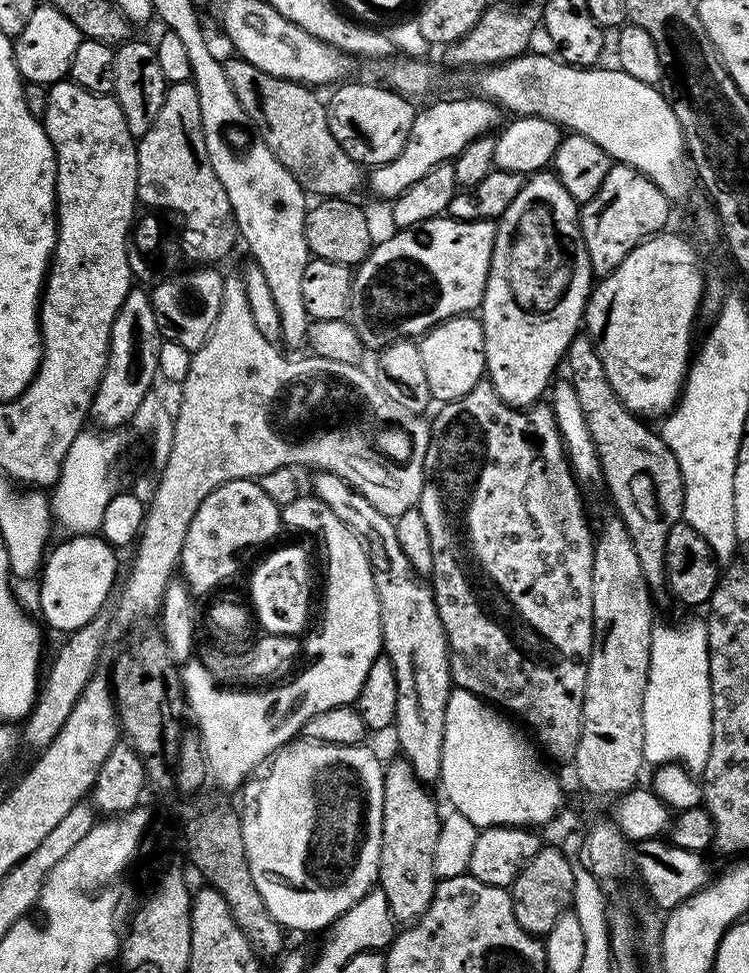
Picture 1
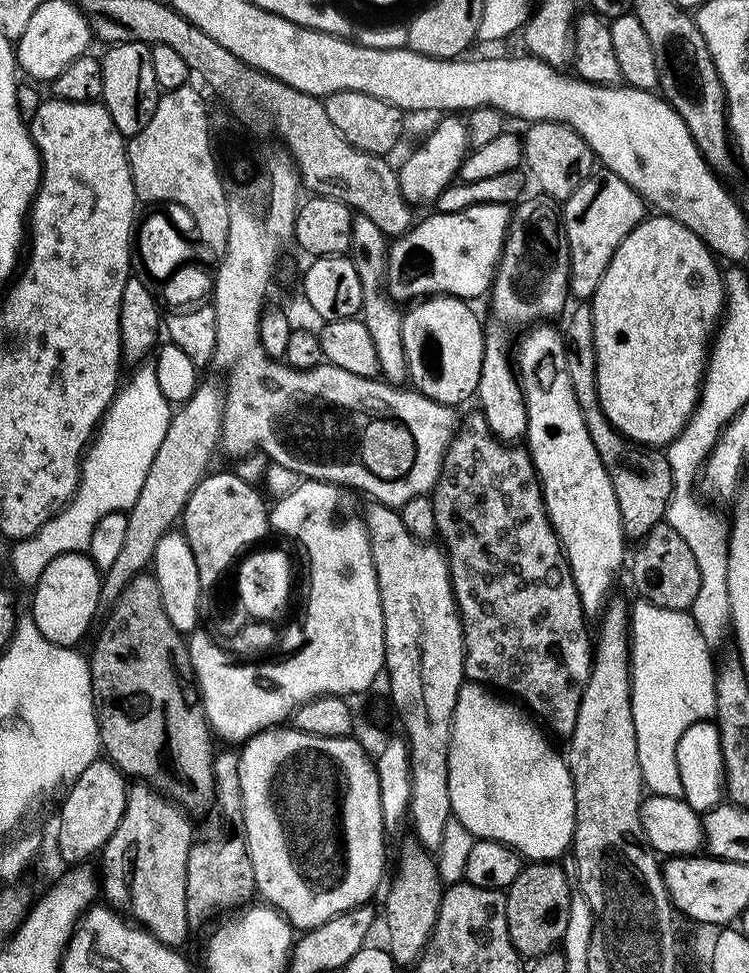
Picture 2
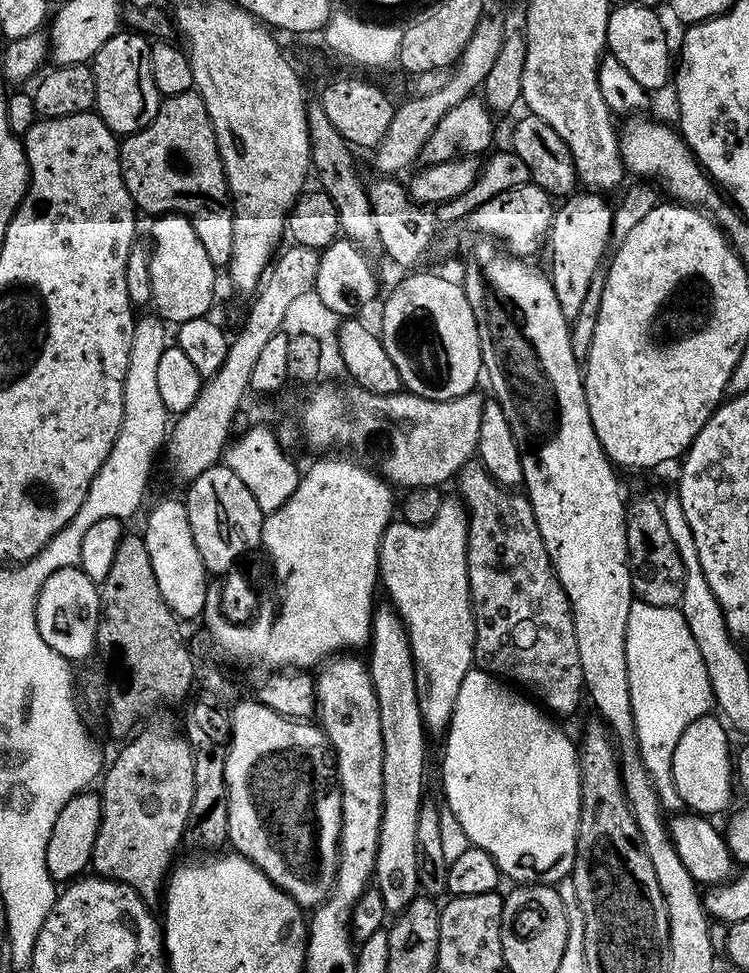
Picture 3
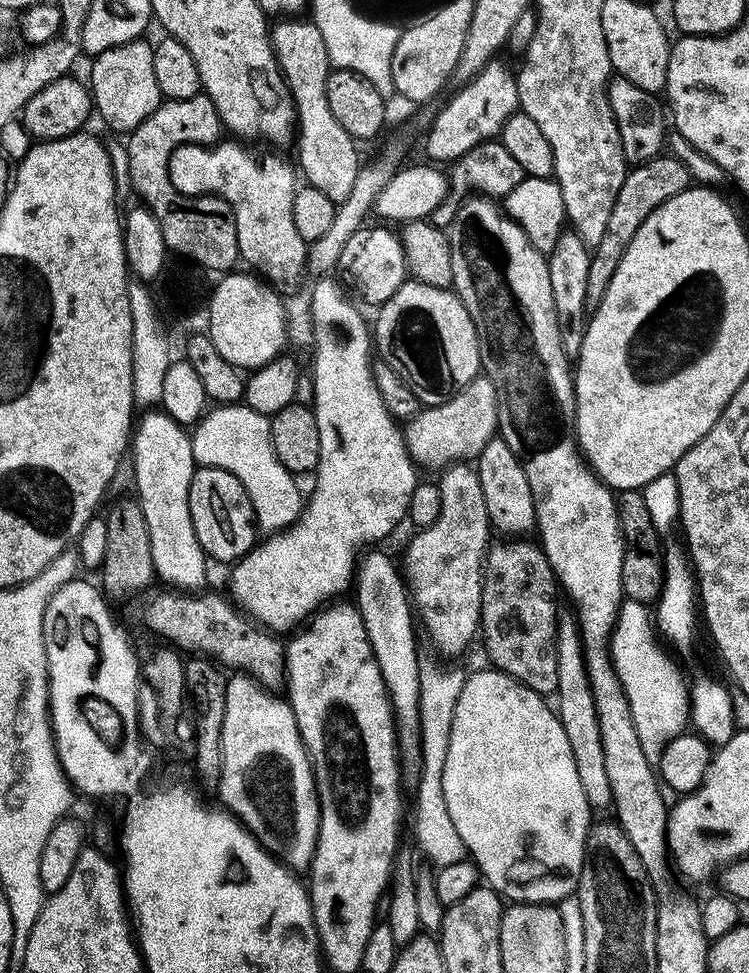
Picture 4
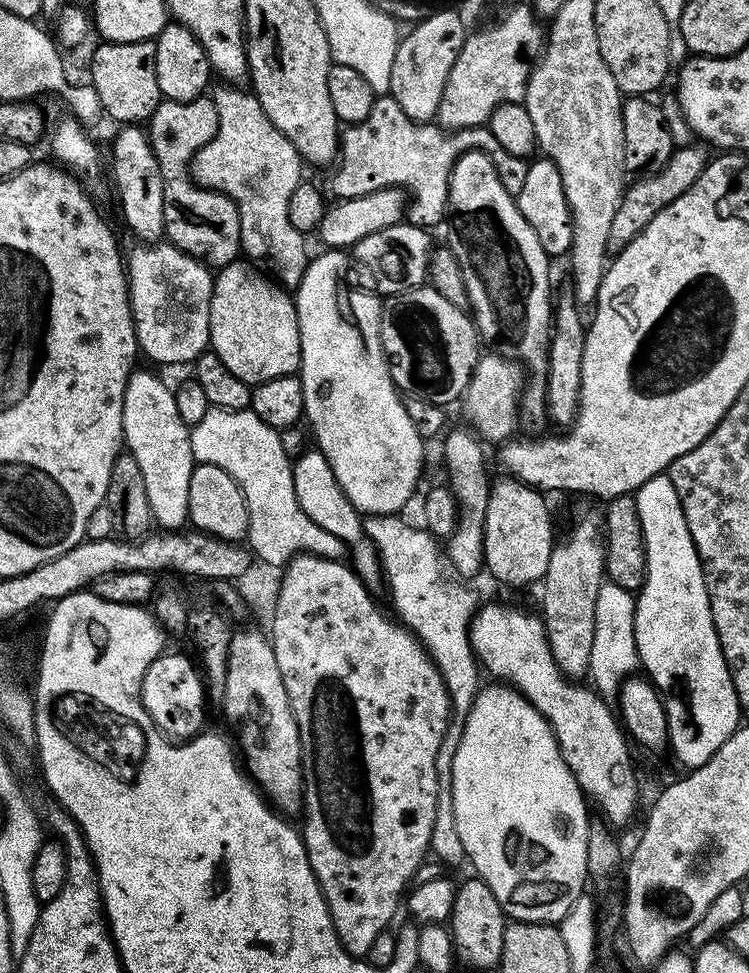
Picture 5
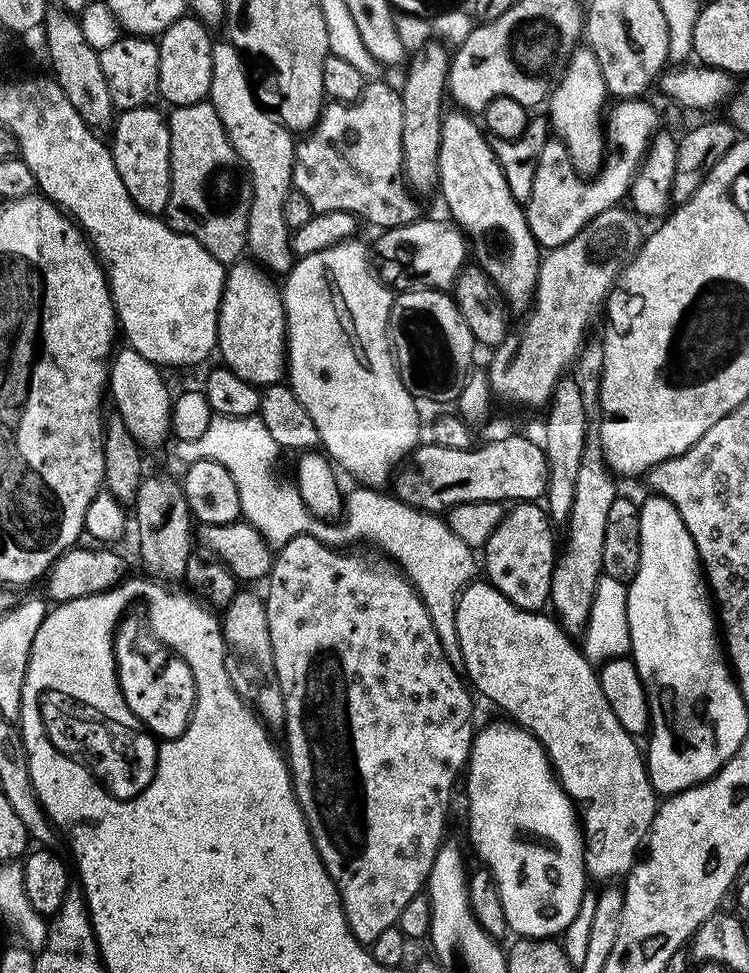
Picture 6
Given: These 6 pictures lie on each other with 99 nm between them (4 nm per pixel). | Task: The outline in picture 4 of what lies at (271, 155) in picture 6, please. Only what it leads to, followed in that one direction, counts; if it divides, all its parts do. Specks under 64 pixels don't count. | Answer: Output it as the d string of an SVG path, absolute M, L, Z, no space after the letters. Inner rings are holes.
M224 138L219 142L209 146L207 144L183 144L174 149L170 154L170 162L168 163L168 177L170 182L174 186L174 190L178 190L182 194L187 196L219 196L220 199L225 200L229 206L232 207L232 213L236 219L236 230L238 232L238 250L240 251L240 260L243 263L248 263L249 269L255 270L268 284L272 285L273 288L280 294L291 294L295 293L297 289L301 287L304 276L306 277L306 269L308 267L308 244L305 243L298 234L297 227L294 226L294 215L291 213L291 206L294 205L294 198L296 189L298 187L298 172L295 167L292 168L283 160L280 156L264 156L259 160L250 149L247 148L247 143L241 142L236 138Z

